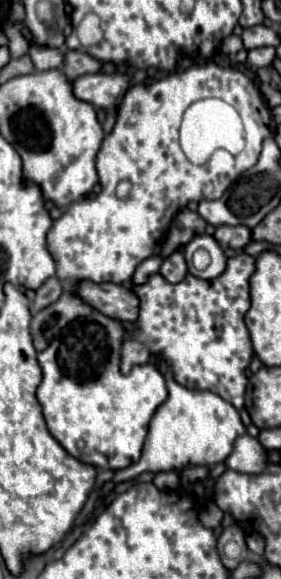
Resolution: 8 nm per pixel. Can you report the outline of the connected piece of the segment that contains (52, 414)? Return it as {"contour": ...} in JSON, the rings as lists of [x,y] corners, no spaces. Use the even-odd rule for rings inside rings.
{"contour":[[[92,312],[90,316],[78,318],[62,328],[62,332],[48,344],[48,348],[38,354],[38,362],[42,366],[42,382],[36,390],[36,398],[42,406],[50,434],[76,460],[106,470],[122,470],[140,460],[150,418],[168,396],[166,380],[154,360],[134,366],[128,374],[120,372],[120,350],[124,332],[126,330],[122,322],[102,316],[102,312]]]}

